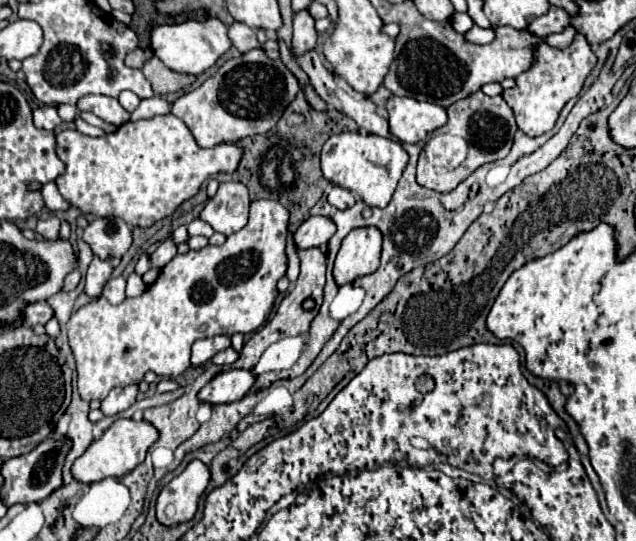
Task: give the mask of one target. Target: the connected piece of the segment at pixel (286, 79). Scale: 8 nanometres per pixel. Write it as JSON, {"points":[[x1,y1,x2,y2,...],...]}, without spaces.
{"points":[[256,48,224,62,202,86,180,96,172,104,172,114,190,128,198,146,210,148,220,142,238,142,246,136,266,134,276,126,298,92,300,84,282,60,270,60,262,48]]}

